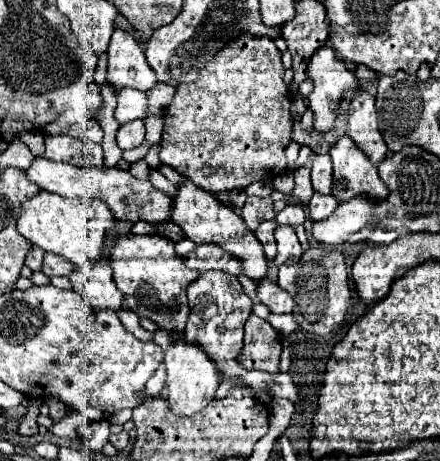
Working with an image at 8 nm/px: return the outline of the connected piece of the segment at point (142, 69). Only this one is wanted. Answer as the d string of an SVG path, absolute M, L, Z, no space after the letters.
M115 29L107 49L107 83L119 93L125 87L139 91L151 89L157 79L145 61L143 49L129 31Z

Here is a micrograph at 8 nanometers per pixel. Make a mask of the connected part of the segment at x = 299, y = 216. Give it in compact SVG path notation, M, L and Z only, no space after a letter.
M287 205L275 219L277 219L279 225L297 227L297 225L303 225L305 223L305 211L299 205Z

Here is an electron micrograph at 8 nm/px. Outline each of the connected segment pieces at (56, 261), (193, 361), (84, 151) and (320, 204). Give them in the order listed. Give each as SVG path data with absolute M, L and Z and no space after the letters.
M47 253L41 271L43 271L47 277L53 277L53 275L69 277L71 271L73 271L73 265L69 265L63 257L57 257L57 255L53 255L53 253Z
M155 333L153 341L165 353L167 377L165 377L165 389L161 391L161 397L169 403L169 409L179 417L191 417L191 415L199 413L203 407L207 407L213 401L215 391L219 387L221 375L217 373L217 365L213 365L213 361L209 361L209 357L205 357L205 353L201 353L201 349L183 341L183 335L179 337L179 341L171 343L167 333Z
M53 135L45 139L45 159L63 161L77 167L101 167L103 149L99 143L75 139L69 135Z
M315 193L309 201L309 217L311 221L321 221L323 217L329 217L337 209L337 199L333 195L319 195Z

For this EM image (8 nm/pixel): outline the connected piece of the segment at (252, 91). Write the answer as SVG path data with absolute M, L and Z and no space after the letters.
M241 33L231 39L219 53L215 53L213 61L201 69L197 81L181 83L177 87L177 93L163 115L165 125L159 143L161 163L173 167L209 193L245 189L253 181L269 181L270 176L285 171L287 159L283 151L291 143L293 117L289 113L291 93L283 83L283 73L285 67L281 63L281 51L275 47L271 37Z

